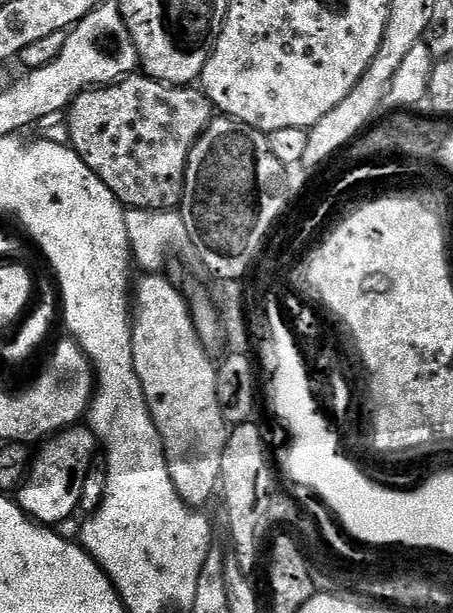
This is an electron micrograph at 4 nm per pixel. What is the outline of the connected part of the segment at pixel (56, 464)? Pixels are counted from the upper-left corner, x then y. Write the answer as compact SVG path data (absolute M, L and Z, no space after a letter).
M86 425L67 427L65 431L45 440L33 456L25 483L16 491L16 502L35 523L53 525L79 510L80 489L84 477L95 464L94 450L100 444L93 431Z

